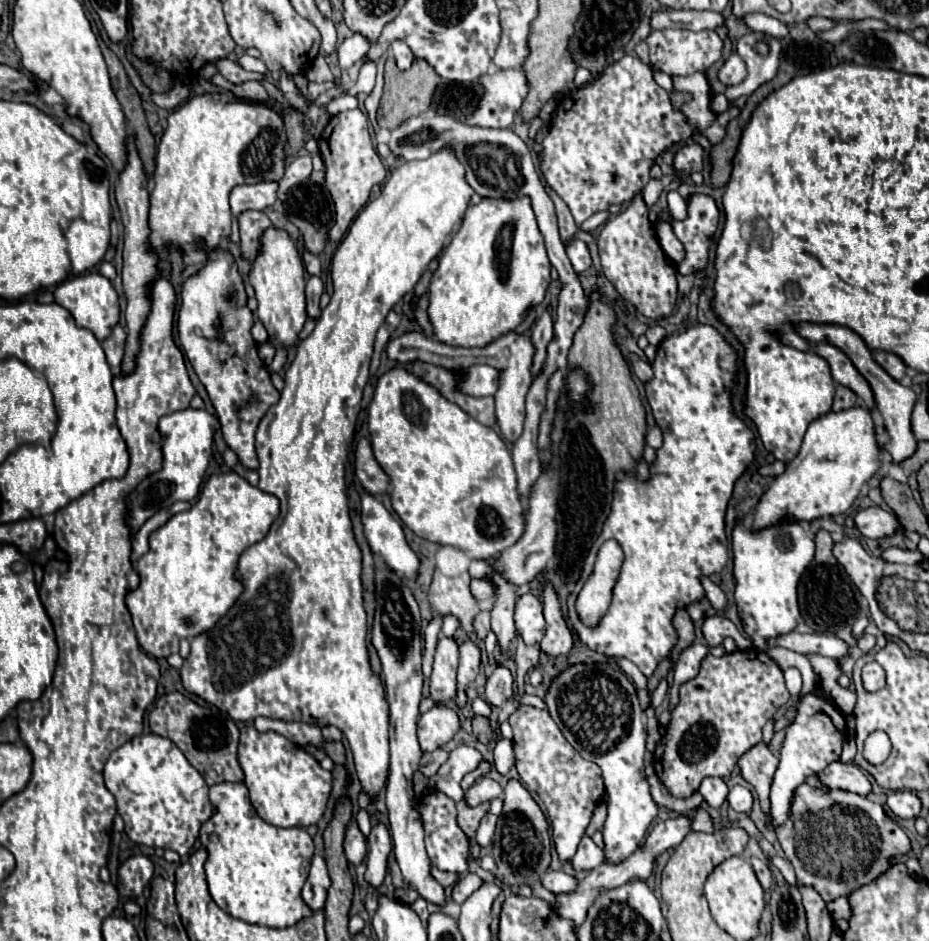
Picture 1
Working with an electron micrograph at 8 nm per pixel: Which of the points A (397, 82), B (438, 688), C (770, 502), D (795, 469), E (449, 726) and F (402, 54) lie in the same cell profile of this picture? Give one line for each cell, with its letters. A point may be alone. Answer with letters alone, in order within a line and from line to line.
A
B
C D
E
F

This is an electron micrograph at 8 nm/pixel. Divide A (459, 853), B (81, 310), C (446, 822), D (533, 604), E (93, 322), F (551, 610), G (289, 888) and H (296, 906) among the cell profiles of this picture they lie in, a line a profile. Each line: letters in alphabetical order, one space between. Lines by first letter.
A C
B E
D
F
G H

